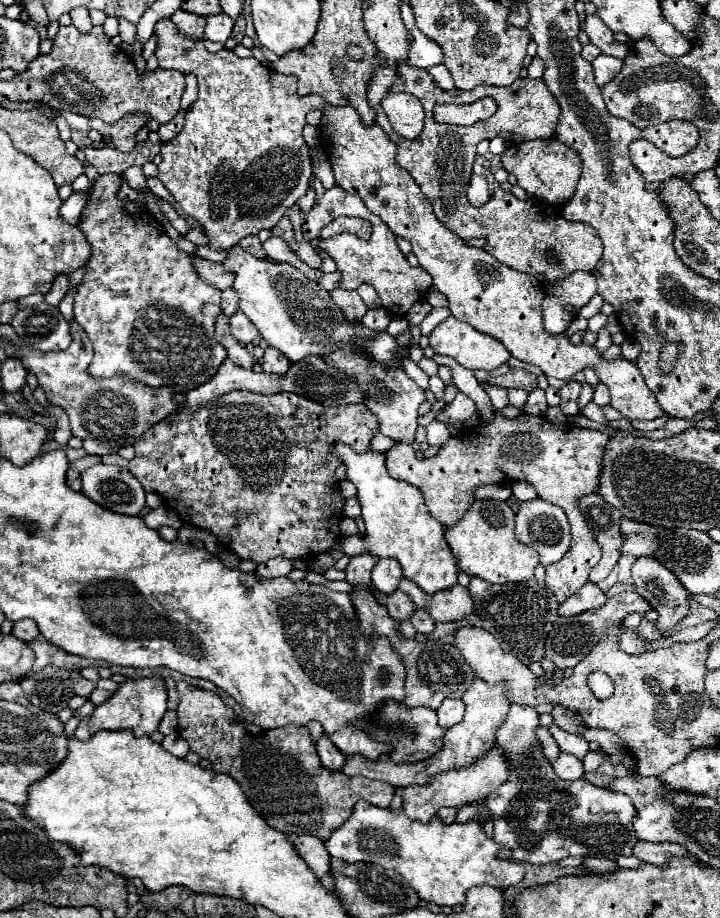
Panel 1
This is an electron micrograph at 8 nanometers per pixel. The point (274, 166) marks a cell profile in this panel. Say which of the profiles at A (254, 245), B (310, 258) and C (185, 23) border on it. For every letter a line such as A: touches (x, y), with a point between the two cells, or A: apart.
A: touches (247, 236)
B: touches (290, 207)
C: touches (182, 35)

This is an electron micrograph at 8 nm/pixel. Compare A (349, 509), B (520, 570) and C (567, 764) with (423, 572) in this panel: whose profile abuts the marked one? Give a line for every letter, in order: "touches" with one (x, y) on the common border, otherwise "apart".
A: touches (360, 504)
B: touches (451, 550)
C: apart

